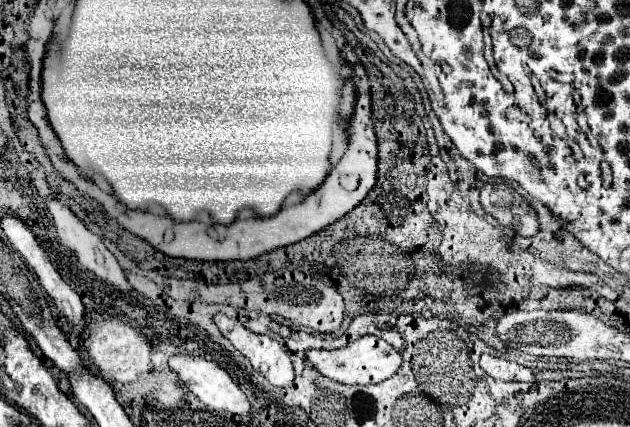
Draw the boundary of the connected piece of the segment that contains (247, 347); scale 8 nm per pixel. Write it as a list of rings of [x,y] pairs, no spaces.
[[[216,313],[214,321],[222,335],[250,359],[252,367],[262,373],[272,385],[288,387],[294,379],[294,367],[290,355],[270,337],[252,333],[238,319],[232,319],[224,313]]]

